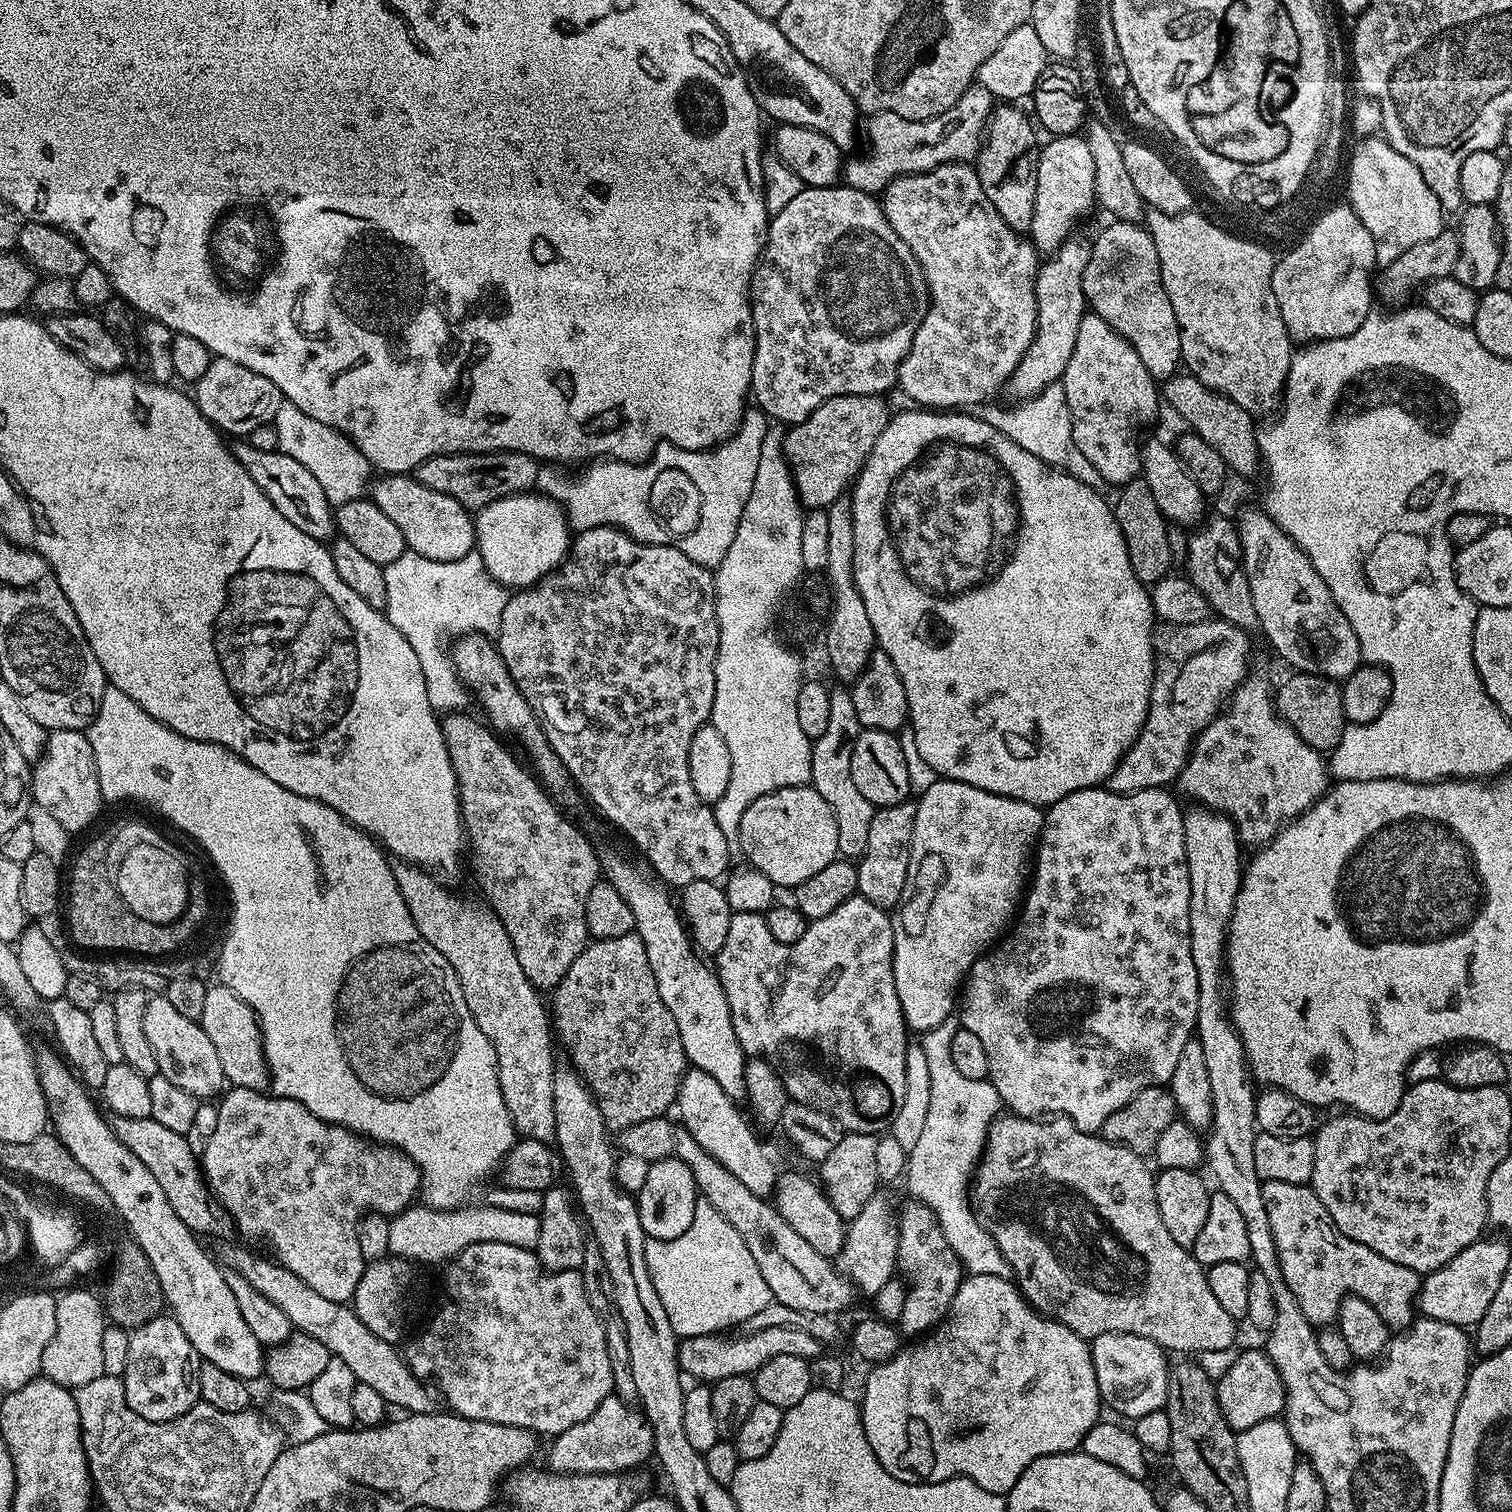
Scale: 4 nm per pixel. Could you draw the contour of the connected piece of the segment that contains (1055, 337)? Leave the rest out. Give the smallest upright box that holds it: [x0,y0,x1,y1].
[1006,234,1091,401]

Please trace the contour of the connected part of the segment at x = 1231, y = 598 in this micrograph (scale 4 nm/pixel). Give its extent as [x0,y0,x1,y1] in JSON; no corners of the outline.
[1187,516,1257,630]

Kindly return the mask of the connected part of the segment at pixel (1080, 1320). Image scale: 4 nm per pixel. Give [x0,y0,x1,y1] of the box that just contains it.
[970,1114,1237,1354]

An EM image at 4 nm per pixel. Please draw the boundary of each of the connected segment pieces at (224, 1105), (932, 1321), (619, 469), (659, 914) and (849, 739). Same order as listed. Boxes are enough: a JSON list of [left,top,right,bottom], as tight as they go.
[[202,1086,420,1304],[896,1199,966,1338],[562,406,770,570],[602,855,748,1101],[810,686,876,858]]

